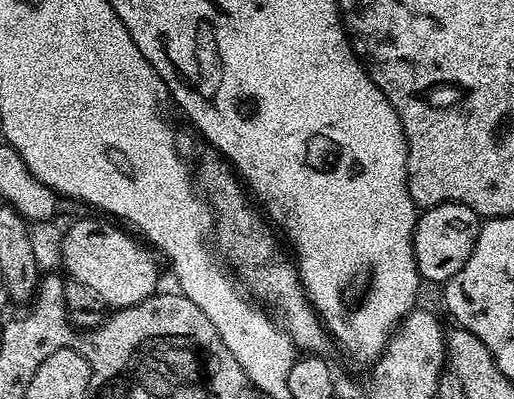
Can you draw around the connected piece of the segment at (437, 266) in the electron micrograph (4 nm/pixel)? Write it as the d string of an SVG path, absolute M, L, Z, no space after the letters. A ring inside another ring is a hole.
M439 204L425 208L416 217L416 228L412 231L412 249L416 259L416 269L420 272L421 281L437 286L447 284L474 250L474 242L480 233L481 217L461 204Z

